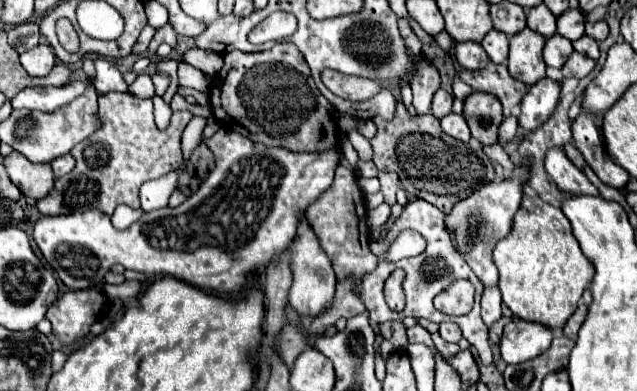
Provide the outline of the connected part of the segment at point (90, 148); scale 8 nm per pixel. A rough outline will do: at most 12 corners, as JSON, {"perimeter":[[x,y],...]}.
{"perimeter":[[98,99],[100,129],[38,201],[42,215],[140,209],[182,165],[190,111],[160,131],[152,99]]}

